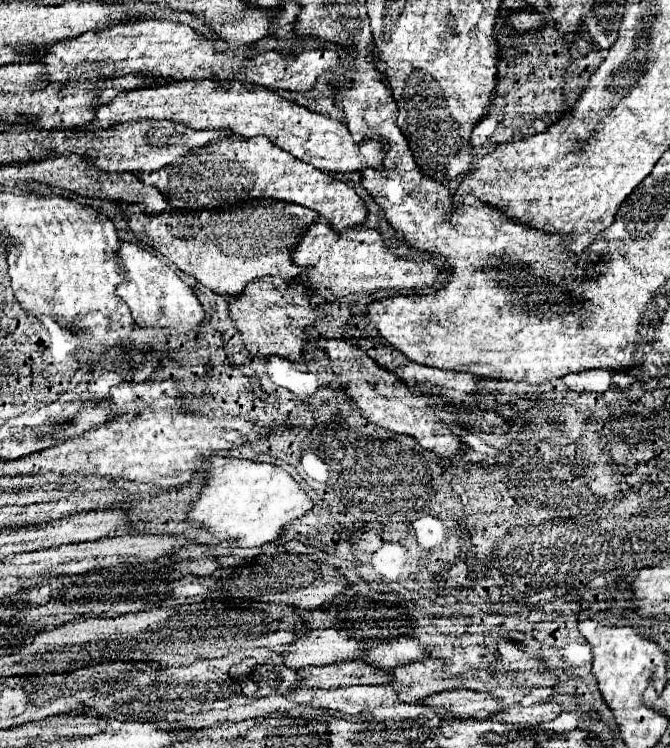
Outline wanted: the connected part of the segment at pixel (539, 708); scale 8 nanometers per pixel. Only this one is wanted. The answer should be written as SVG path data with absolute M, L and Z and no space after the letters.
M547 702L547 704L531 704L531 706L521 706L521 704L511 704L503 714L497 714L495 720L505 720L507 724L513 724L515 728L521 726L535 726L535 724L545 724L555 720L565 708L557 702Z

